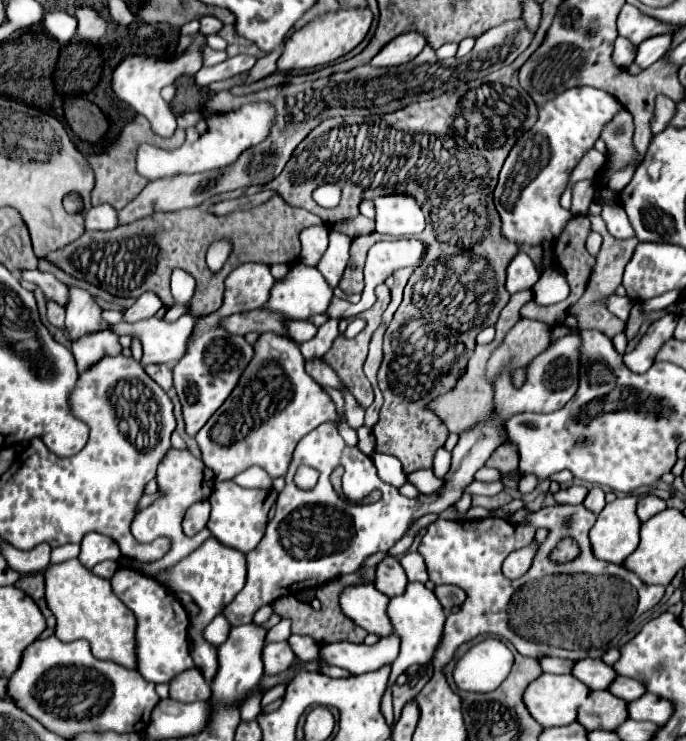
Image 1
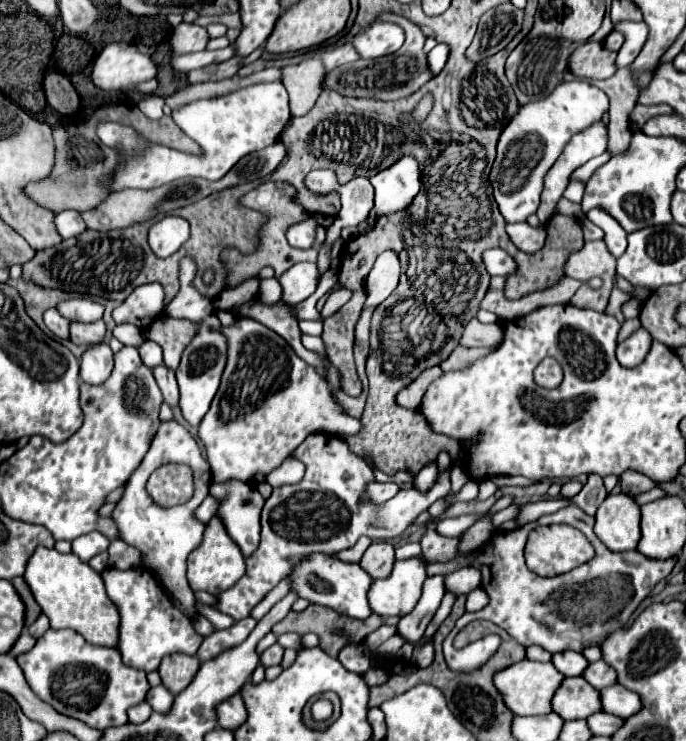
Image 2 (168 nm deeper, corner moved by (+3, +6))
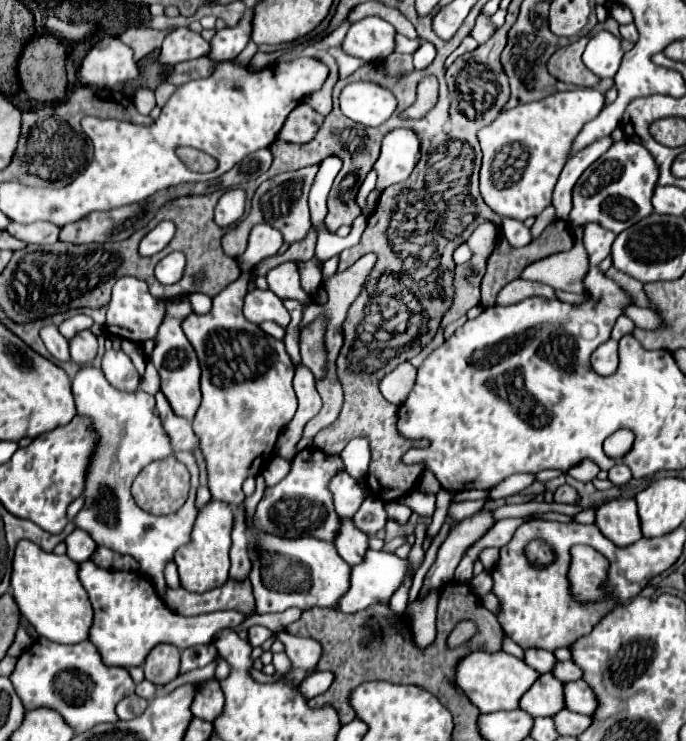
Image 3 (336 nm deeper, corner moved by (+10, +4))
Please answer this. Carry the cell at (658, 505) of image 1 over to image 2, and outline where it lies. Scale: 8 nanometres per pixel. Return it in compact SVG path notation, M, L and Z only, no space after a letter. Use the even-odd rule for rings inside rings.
M623 471L619 475L619 483L627 495L637 495L637 493L643 493L643 491L649 491L655 487L655 483L639 471Z

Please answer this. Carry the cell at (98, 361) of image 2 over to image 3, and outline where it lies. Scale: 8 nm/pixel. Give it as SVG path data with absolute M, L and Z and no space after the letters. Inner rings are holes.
M86 365L78 371L78 375L72 381L72 393L76 399L78 413L90 417L94 423L94 429L100 435L100 443L92 457L90 471L86 477L86 491L84 491L86 505L76 515L74 523L84 531L88 531L98 545L104 545L118 553L132 555L138 561L140 571L154 585L158 597L164 599L168 591L164 569L174 559L176 549L190 543L190 533L198 517L198 509L194 505L196 489L198 489L196 459L192 453L186 453L186 451L176 453L176 459L184 463L192 475L190 497L176 513L156 517L142 511L130 495L132 481L148 463L174 455L170 437L166 437L162 429L162 421L156 413L154 395L148 395L144 391L122 393L106 381L102 369L92 365Z

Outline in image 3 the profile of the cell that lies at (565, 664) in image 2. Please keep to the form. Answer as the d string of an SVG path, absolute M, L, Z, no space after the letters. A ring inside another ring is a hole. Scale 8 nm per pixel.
M526 649L524 661L526 661L532 669L538 669L538 673L552 673L552 671L554 671L556 657L554 657L554 653L544 651L544 649Z

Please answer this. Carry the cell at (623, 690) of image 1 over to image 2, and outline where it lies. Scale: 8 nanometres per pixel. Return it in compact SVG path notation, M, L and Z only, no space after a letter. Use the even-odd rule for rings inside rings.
M605 661L589 663L581 677L583 677L589 685L593 685L597 691L601 691L601 687L609 687L609 685L617 683L617 679L615 679L615 671L613 671Z

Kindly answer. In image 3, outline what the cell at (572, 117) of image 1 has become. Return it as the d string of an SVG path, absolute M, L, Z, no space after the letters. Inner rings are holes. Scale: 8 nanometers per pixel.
M572 89L564 93L554 93L546 99L518 105L510 111L502 111L490 125L486 125L480 133L482 145L482 169L480 169L480 193L488 207L500 217L510 217L524 221L526 217L536 217L552 203L552 189L558 181L558 175L568 159L570 143L584 123L594 119L604 105L604 95L596 89Z

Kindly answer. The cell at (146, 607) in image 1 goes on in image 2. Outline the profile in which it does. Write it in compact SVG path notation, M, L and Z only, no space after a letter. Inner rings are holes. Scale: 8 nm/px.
M105 567L101 571L101 577L109 599L115 603L121 617L117 649L125 665L149 673L159 667L165 655L197 653L203 637L193 629L193 621L173 607L169 597L161 591L161 587L157 587L157 581L145 567L135 567L127 571Z

